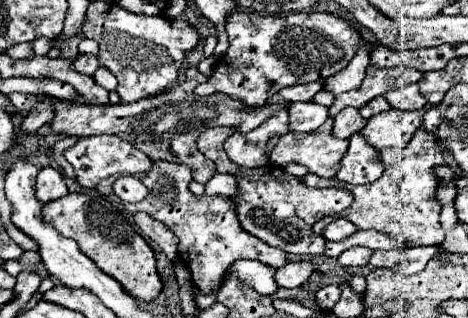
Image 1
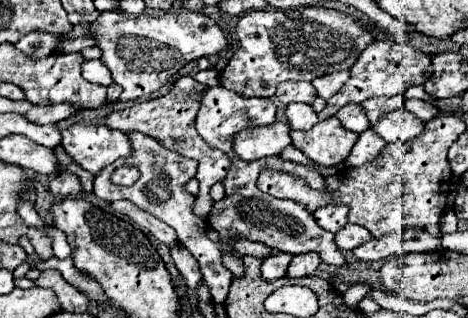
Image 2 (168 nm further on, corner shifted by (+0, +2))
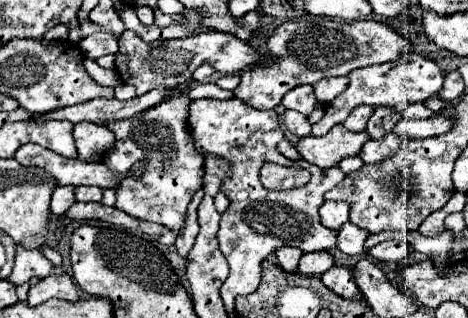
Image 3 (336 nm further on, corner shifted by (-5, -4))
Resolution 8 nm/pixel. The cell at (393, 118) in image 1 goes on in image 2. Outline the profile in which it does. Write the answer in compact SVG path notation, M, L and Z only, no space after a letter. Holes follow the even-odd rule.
M396 109L388 115L384 115L378 125L372 127L386 143L406 143L410 139L414 139L416 135L422 133L424 123L410 111Z

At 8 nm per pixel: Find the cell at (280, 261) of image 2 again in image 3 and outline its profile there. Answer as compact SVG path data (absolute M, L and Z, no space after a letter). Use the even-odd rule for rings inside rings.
M283 245L283 247L279 247L279 251L275 251L279 267L289 273L293 273L297 269L301 255L303 255L303 251L299 247L291 247L291 245Z

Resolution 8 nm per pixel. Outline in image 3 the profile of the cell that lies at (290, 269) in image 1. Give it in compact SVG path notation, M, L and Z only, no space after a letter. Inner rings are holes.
M319 251L319 253L305 253L301 257L299 263L299 273L307 275L307 277L319 277L323 275L327 269L333 267L333 255L329 251Z

